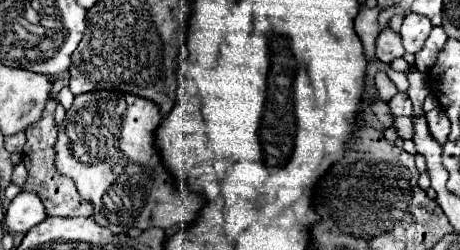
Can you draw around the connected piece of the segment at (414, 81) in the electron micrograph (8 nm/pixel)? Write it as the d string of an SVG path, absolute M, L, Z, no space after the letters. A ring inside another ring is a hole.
M417 69L409 71L407 79L409 79L407 95L413 99L413 109L415 109L413 117L417 117L423 113L423 101L429 95L429 83L427 83L427 77L423 73L419 73Z

